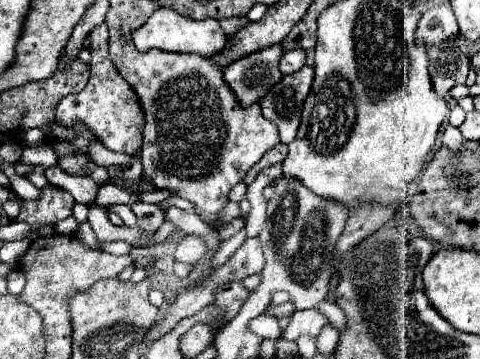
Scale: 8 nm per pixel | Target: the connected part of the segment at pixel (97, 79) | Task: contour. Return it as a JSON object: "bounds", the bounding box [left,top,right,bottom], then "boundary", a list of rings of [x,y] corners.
{"bounds":[57,26,143,154],"boundary":[[[97,26],[91,34],[91,78],[89,84],[85,86],[83,92],[79,94],[71,94],[65,96],[57,110],[57,122],[63,126],[71,126],[75,122],[83,122],[89,130],[93,130],[97,134],[97,140],[115,152],[123,152],[123,154],[135,154],[141,148],[141,136],[143,136],[143,110],[139,106],[139,100],[133,92],[133,88],[127,84],[127,80],[123,80],[123,76],[119,76],[117,68],[113,66],[109,52],[107,52],[107,26]]]}

